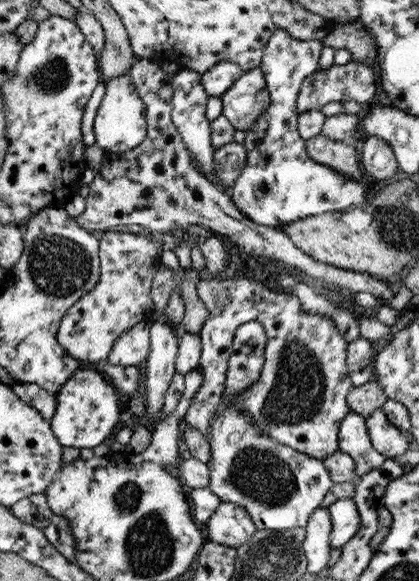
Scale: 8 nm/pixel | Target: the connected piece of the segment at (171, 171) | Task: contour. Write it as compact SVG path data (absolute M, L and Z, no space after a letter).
M137 58L131 66L130 79L145 107L146 136L133 149L121 153L104 152L102 160L92 169L93 179L88 185L84 210L73 220L78 227L89 233L102 233L117 225L139 225L157 238L166 231L171 233L191 225L204 227L213 235L224 238L239 252L280 261L313 280L326 282L351 295L369 293L381 305L394 297L388 283L381 283L365 273L314 261L297 250L280 229L256 225L239 214L230 196L223 194L191 165L187 149L170 119L171 79L159 69L159 63Z

